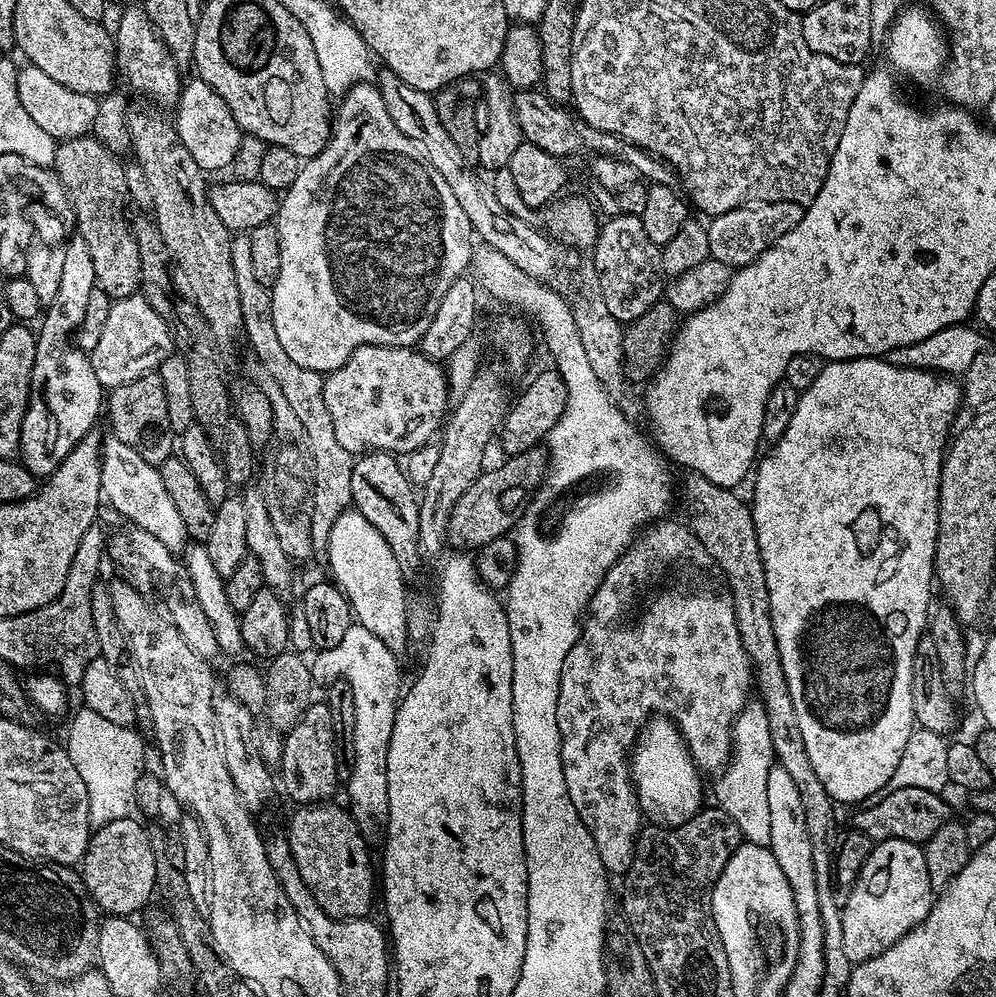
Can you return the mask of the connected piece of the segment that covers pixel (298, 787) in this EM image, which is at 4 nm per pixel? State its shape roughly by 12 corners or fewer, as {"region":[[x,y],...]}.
{"region":[[327,703],[283,737],[282,792],[300,806],[341,783]]}

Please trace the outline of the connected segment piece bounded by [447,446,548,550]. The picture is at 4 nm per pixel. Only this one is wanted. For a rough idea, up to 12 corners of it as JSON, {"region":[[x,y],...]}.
{"region":[[548,449],[489,467],[454,502],[447,543],[511,533],[541,491]]}

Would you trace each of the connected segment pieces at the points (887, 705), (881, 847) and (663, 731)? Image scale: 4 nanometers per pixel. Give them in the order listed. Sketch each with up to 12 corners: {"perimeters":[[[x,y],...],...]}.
{"perimeters":[[[825,363],[750,507],[833,801],[917,727],[961,385]],[[879,841],[842,904],[855,966],[927,921],[923,847]],[[663,714],[640,730],[630,771],[640,811],[677,828],[702,807],[704,788]]]}

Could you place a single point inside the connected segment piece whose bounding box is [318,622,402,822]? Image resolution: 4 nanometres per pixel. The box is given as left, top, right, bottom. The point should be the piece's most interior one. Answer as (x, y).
(370, 668)

